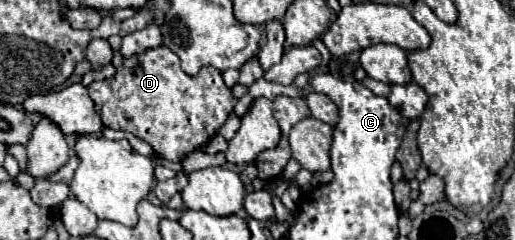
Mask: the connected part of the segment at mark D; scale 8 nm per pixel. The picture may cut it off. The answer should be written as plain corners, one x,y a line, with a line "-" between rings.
167,46
125,58
113,78
91,82
87,90
103,126
133,132
171,162
181,162
187,154
205,146
237,104
219,70
205,66
197,76
189,76
181,70
177,54

